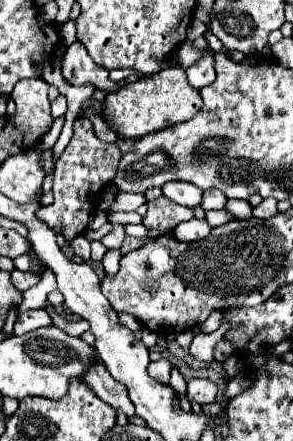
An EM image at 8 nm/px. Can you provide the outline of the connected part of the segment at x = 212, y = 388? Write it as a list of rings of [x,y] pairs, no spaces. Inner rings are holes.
[[[190,379],[188,381],[186,397],[190,403],[198,403],[198,405],[214,403],[216,395],[218,395],[218,387],[212,381],[208,381],[208,379]]]

